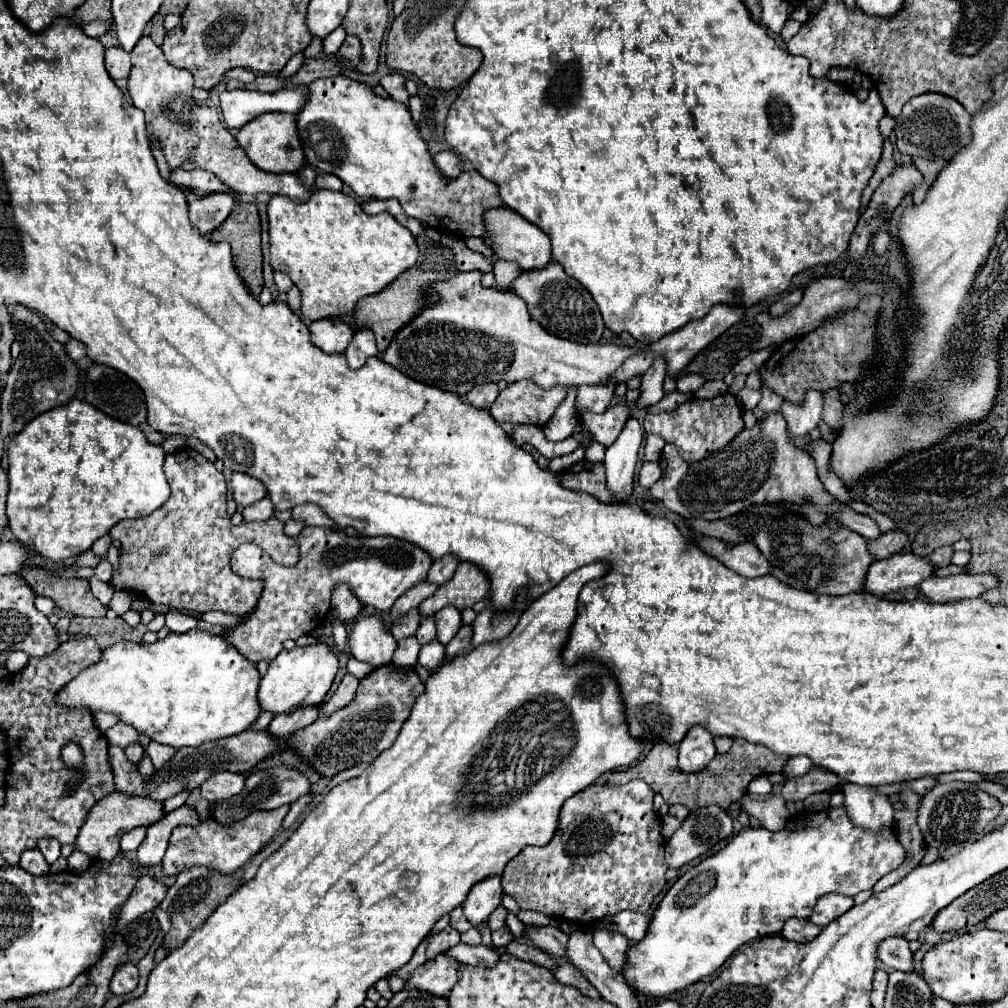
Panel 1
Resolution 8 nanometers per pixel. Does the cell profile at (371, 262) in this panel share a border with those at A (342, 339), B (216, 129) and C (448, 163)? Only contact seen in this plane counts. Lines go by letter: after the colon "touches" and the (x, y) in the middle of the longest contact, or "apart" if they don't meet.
A: touches (324, 316)
B: touches (310, 195)
C: apart

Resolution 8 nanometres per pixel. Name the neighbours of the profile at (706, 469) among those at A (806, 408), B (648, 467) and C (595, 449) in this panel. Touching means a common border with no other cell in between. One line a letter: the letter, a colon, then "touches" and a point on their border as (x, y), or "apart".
A: touches (786, 424)
B: touches (658, 477)
C: apart

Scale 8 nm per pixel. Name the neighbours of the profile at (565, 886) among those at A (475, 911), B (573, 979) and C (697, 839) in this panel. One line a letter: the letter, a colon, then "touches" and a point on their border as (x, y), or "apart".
A: touches (501, 886)
B: apart
C: touches (664, 856)

